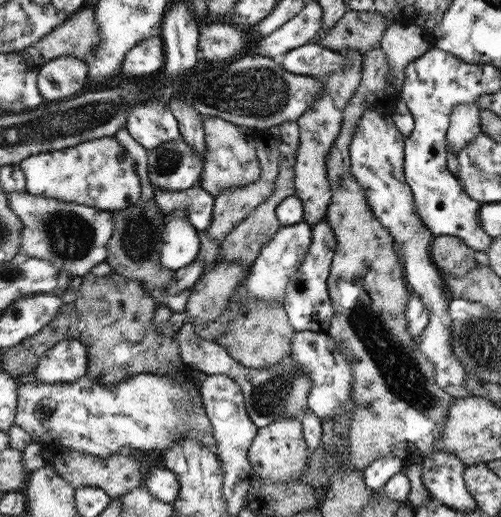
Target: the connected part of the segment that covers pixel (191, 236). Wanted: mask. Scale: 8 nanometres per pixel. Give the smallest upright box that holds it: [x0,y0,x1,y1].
[159,208,201,271]

